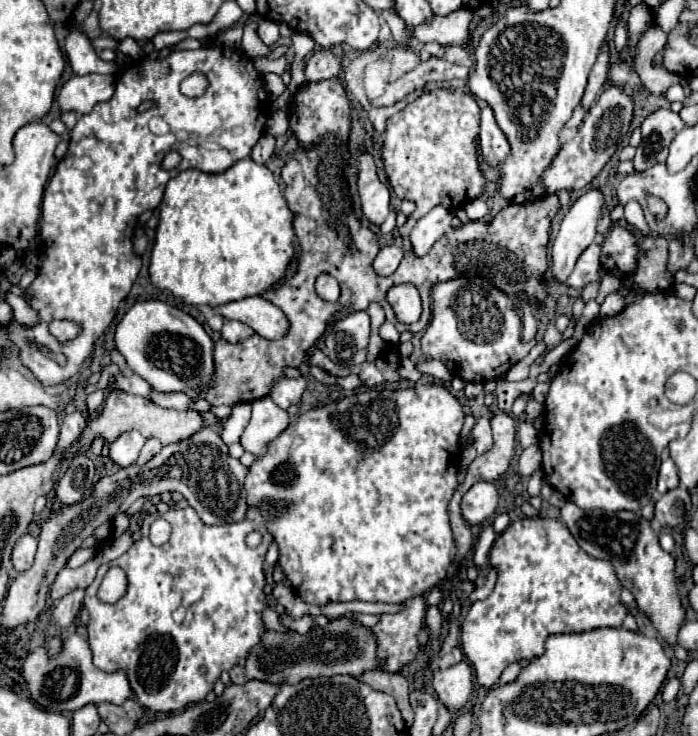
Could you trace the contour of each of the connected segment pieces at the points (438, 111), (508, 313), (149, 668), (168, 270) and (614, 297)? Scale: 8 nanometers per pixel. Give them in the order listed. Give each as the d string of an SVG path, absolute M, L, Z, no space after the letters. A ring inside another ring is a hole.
M437 87L419 95L387 121L383 137L383 165L399 199L415 201L415 215L443 205L451 213L485 195L487 179L477 159L479 105L473 95Z
M465 275L437 283L431 289L431 299L433 317L421 339L421 351L425 357L443 361L463 381L485 383L503 377L535 345L535 341L521 341L521 315L513 309L509 295L497 289L487 277Z
M263 501L257 507L249 507L243 521L231 525L205 525L191 507L169 511L165 515L147 515L143 519L141 541L135 541L131 549L115 561L127 575L127 593L113 605L103 603L97 597L103 573L105 569L113 567L113 561L99 569L93 585L85 591L85 607L91 615L87 631L93 651L93 665L101 671L125 669L131 687L135 689L137 701L151 711L169 713L205 701L219 675L223 671L231 671L231 667L235 665L243 667L251 649L259 645L261 637L267 633L267 627L261 619L267 607L263 591L263 587L267 585L263 563L267 547L273 543L273 535L269 533L267 523L285 509L287 503L283 501ZM157 517L163 517L171 523L171 537L161 547L155 547L149 541L149 525ZM249 531L259 531L263 535L263 543L257 549L249 549L245 545L245 535Z
M253 159L237 161L219 175L207 175L195 169L183 171L169 179L159 205L159 225L151 251L149 277L157 289L171 291L177 299L193 307L219 307L251 295L261 295L277 283L293 259L293 213L281 195L275 175Z
M611 293L605 297L603 305L601 305L601 315L603 317L613 317L615 313L623 311L623 297L619 293Z

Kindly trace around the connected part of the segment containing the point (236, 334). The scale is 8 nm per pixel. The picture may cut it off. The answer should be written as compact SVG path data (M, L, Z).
M225 321L223 329L221 329L221 337L225 341L231 341L231 343L239 343L239 341L245 341L247 337L251 337L255 331L247 325L247 323L241 323L241 321Z

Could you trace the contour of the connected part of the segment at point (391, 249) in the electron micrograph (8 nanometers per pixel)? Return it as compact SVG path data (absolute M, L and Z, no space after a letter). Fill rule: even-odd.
M397 245L381 247L379 255L377 255L375 261L373 261L373 269L375 269L375 273L381 275L381 277L389 277L389 275L395 273L395 269L399 267L401 257L403 257L401 247L397 247Z

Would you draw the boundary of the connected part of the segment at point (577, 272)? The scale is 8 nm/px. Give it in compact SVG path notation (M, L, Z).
M589 245L583 255L579 257L571 277L567 279L567 285L573 289L583 289L589 283L597 283L599 281L599 271L601 271L601 263L599 263L599 245Z

